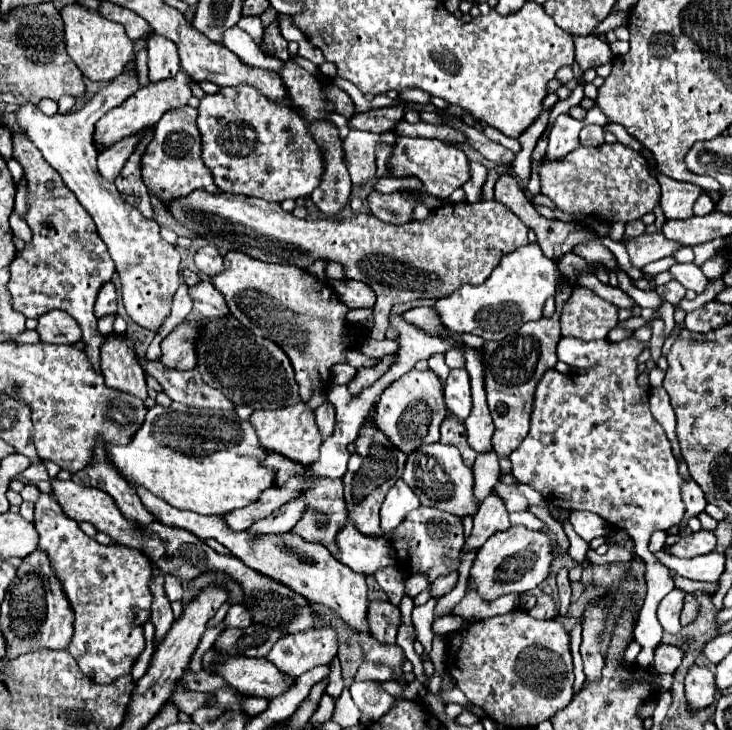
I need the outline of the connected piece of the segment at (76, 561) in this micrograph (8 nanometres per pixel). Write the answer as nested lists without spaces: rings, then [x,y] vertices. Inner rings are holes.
[[[40,494],[40,498],[34,504],[34,524],[40,534],[38,548],[48,552],[52,568],[56,576],[60,578],[64,592],[68,594],[68,600],[74,608],[74,636],[70,640],[70,654],[76,658],[80,670],[96,684],[106,684],[118,678],[120,674],[130,674],[130,668],[138,654],[144,650],[144,628],[134,626],[134,614],[132,606],[150,610],[152,604],[152,594],[148,588],[148,582],[152,578],[152,570],[148,566],[148,558],[136,550],[128,548],[122,544],[112,544],[112,546],[102,546],[94,538],[88,538],[76,522],[70,518],[64,518],[60,514],[60,506],[56,506],[56,500],[50,494]]]

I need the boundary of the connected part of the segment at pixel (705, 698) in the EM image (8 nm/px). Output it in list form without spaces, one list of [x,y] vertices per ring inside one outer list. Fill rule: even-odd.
[[[692,666],[686,680],[686,702],[688,702],[688,710],[692,714],[708,708],[714,702],[714,676],[708,668],[704,666]]]

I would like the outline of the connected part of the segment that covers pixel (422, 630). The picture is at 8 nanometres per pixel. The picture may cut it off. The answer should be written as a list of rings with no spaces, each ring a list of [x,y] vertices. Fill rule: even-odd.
[[[430,598],[426,604],[416,606],[412,610],[412,624],[416,628],[418,640],[424,646],[424,652],[430,654],[430,642],[432,642],[432,620],[434,620],[434,608],[438,604],[438,598]]]

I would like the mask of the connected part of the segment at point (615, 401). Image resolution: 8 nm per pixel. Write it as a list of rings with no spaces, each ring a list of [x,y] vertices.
[[[562,338],[558,346],[558,360],[574,368],[584,368],[586,374],[560,374],[556,370],[548,370],[542,376],[536,388],[530,432],[512,452],[510,462],[512,476],[518,478],[518,482],[528,484],[536,492],[540,492],[542,498],[556,508],[594,512],[604,518],[612,528],[622,528],[630,534],[636,544],[636,556],[645,564],[644,578],[648,586],[644,606],[638,614],[634,640],[642,646],[642,652],[638,654],[638,664],[650,668],[654,660],[654,650],[664,634],[656,618],[656,608],[660,600],[674,588],[674,580],[670,570],[648,550],[648,542],[654,530],[670,530],[672,526],[680,524],[680,518],[684,516],[684,502],[680,496],[682,478],[678,474],[678,462],[670,450],[664,428],[654,420],[650,412],[648,388],[638,384],[636,358],[644,350],[644,346],[646,344],[636,338],[628,338],[622,342],[584,342],[578,338]]]

